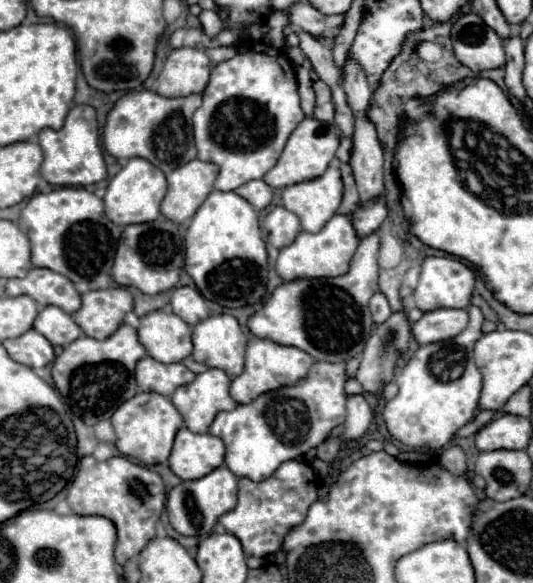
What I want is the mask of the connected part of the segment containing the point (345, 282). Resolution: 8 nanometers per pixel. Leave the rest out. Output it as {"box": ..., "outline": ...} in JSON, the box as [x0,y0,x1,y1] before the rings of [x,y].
{"box":[248,233,378,363],"outline":[[[378,233],[364,237],[350,261],[350,271],[346,275],[280,283],[262,309],[248,317],[248,329],[256,337],[298,347],[316,361],[340,363],[358,357],[374,327],[368,301],[378,291],[378,243]]]}

